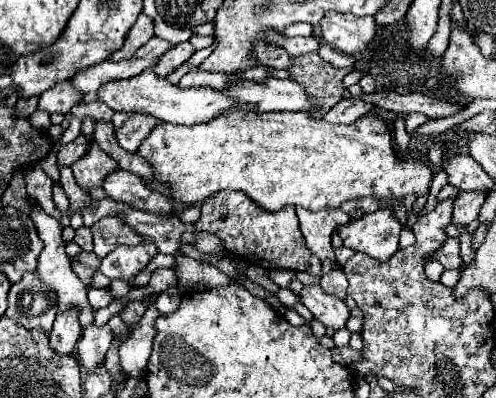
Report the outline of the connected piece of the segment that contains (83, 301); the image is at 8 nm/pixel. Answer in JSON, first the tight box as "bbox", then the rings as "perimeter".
{"bbox":[30,199,94,327],"perimeter":[[[30,199],[30,203],[32,203],[32,213],[30,213],[30,217],[32,217],[32,221],[34,221],[36,229],[38,229],[40,239],[44,241],[44,249],[42,249],[42,253],[40,253],[40,259],[38,259],[38,269],[36,269],[36,273],[38,273],[38,277],[40,277],[46,285],[50,285],[50,287],[56,291],[60,311],[66,311],[66,309],[70,309],[70,307],[80,307],[80,325],[86,327],[86,325],[90,325],[90,323],[94,321],[94,309],[90,307],[88,297],[86,297],[88,289],[86,289],[84,283],[76,277],[76,273],[74,273],[72,267],[70,267],[70,259],[68,259],[66,253],[64,253],[64,243],[62,243],[62,237],[60,237],[62,229],[60,229],[60,225],[58,225],[58,221],[52,219],[50,215],[46,215],[44,209],[42,209],[34,199]]]}

